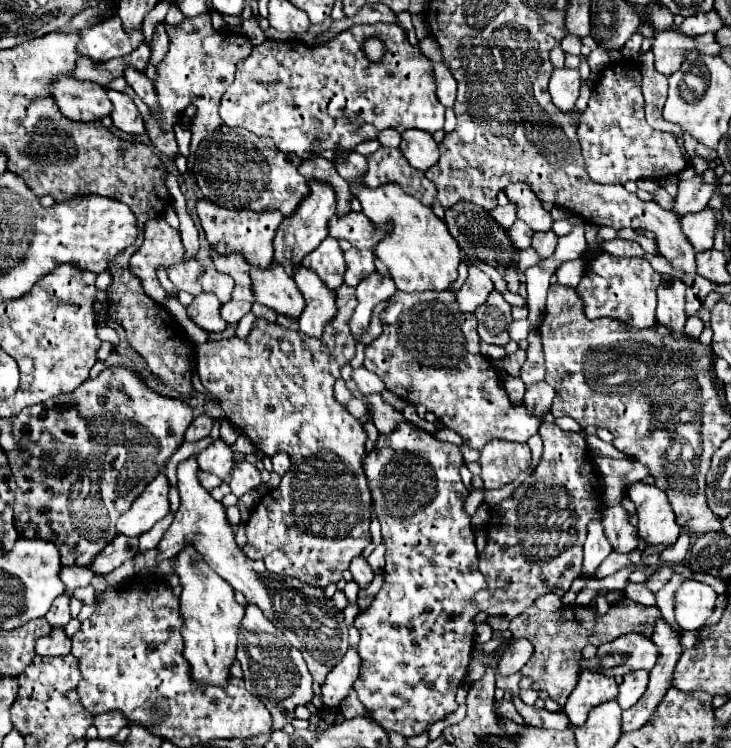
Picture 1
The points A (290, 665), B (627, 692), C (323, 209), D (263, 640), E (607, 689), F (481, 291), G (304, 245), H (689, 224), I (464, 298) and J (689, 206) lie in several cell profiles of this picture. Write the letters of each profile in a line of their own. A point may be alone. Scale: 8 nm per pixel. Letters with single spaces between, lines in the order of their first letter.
A D
B
C G
E
F I
H
J

